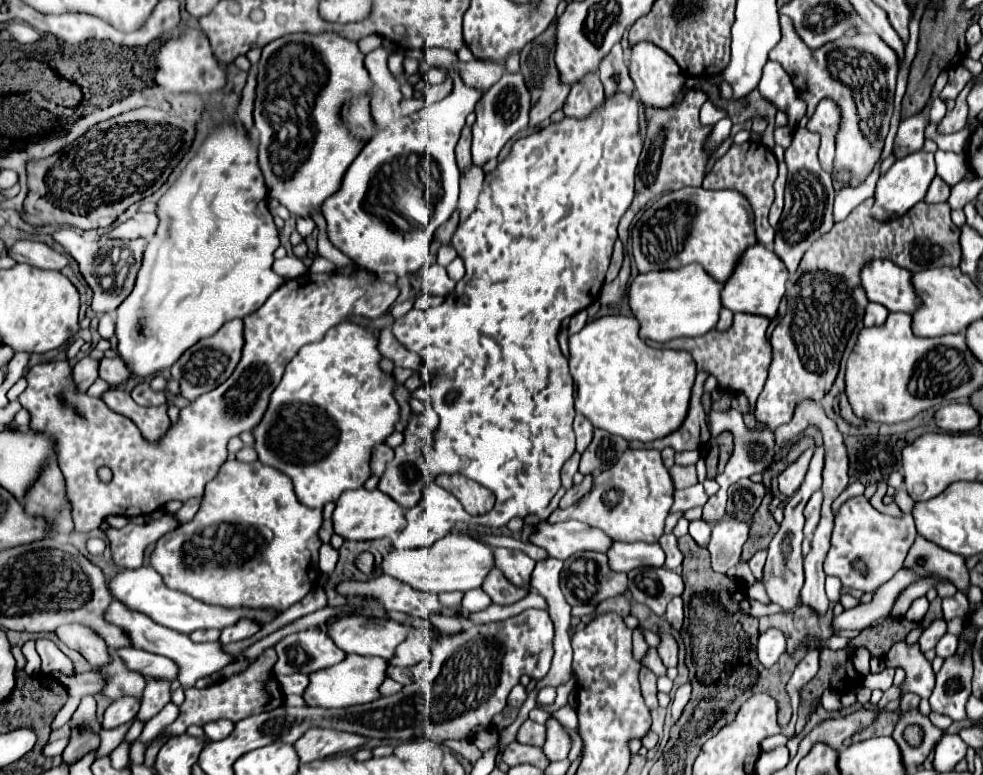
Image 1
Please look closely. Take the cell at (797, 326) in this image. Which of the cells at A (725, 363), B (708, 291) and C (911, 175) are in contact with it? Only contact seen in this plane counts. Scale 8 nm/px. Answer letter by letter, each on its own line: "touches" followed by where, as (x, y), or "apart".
A: touches (767, 373)
B: apart
C: touches (893, 217)

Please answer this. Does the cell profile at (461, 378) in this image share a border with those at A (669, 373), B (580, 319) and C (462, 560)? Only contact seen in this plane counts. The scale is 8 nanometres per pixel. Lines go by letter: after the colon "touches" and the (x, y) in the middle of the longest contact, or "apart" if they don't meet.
A: touches (573, 384)
B: touches (578, 312)
C: touches (416, 547)

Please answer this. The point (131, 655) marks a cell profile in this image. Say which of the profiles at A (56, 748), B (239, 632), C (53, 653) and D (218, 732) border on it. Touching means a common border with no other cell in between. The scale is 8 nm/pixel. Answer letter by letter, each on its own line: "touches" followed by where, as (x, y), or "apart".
A: apart
B: apart
C: apart
D: apart

